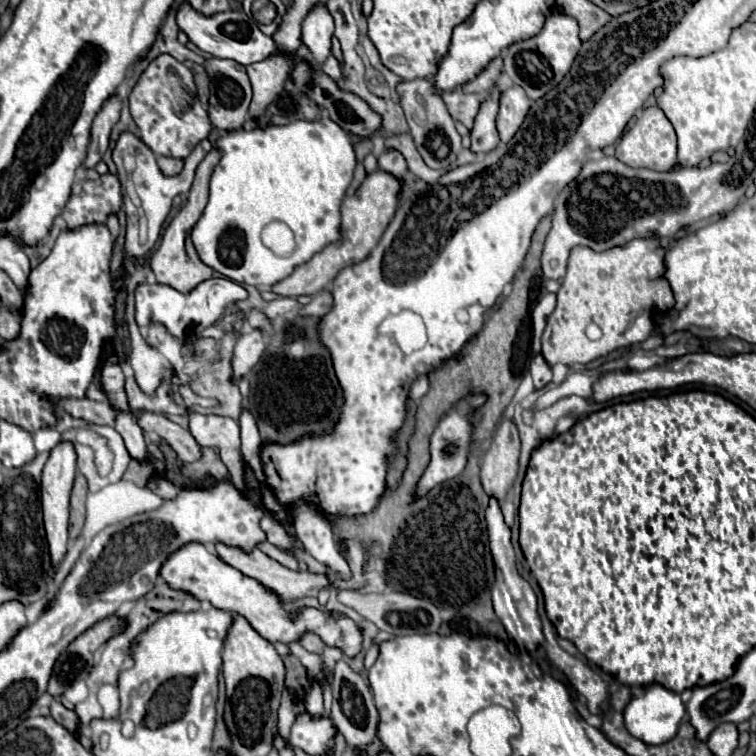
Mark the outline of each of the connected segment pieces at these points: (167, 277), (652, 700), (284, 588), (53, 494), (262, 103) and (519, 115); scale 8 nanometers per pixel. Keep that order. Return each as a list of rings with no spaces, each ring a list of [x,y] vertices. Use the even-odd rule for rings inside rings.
[[[214,147],[214,149],[210,149],[210,151],[206,153],[206,157],[202,159],[202,163],[196,167],[194,183],[192,183],[192,187],[190,187],[190,191],[188,191],[188,201],[186,201],[186,205],[178,211],[178,215],[168,223],[168,227],[164,229],[160,247],[158,247],[158,251],[156,251],[156,253],[152,255],[152,259],[150,259],[150,267],[152,267],[152,271],[154,271],[154,275],[156,275],[156,281],[174,287],[174,289],[178,289],[180,293],[190,293],[196,285],[200,285],[202,281],[214,277],[214,271],[210,271],[210,267],[206,267],[206,265],[198,259],[198,255],[196,255],[192,243],[188,241],[188,237],[190,237],[190,227],[194,227],[194,223],[200,219],[200,215],[202,215],[202,211],[204,211],[204,207],[206,207],[208,181],[210,181],[210,175],[212,175],[214,167],[216,167],[218,161],[220,161],[220,155],[222,155],[220,149]]]
[[[650,685],[644,689],[642,697],[634,697],[624,711],[624,723],[632,737],[644,741],[646,745],[662,745],[676,737],[682,717],[686,715],[686,707],[678,693],[664,689],[662,685]]]
[[[222,543],[216,545],[216,553],[220,555],[222,561],[230,563],[234,569],[242,571],[244,575],[252,577],[252,579],[258,579],[262,585],[270,587],[272,591],[278,591],[278,595],[282,595],[282,599],[286,599],[286,603],[294,601],[294,599],[300,599],[300,597],[316,597],[320,589],[330,589],[330,579],[328,575],[324,573],[312,573],[312,571],[290,571],[286,567],[282,567],[280,563],[276,563],[274,559],[270,559],[268,555],[264,555],[260,549],[252,549],[252,551],[244,551],[240,547],[226,547]]]
[[[60,441],[56,447],[50,449],[50,457],[42,469],[42,481],[40,481],[40,501],[42,501],[42,513],[44,513],[44,527],[46,537],[50,545],[50,555],[54,563],[60,563],[66,555],[68,545],[68,503],[70,503],[70,489],[76,475],[76,451],[70,441]]]
[[[266,59],[266,63],[254,63],[246,67],[252,85],[252,103],[248,109],[250,119],[258,119],[278,97],[278,93],[284,89],[286,71],[286,59]]]
[[[514,85],[506,91],[502,91],[500,111],[496,117],[496,127],[498,127],[502,143],[508,143],[514,137],[514,133],[520,129],[530,105],[532,105],[532,101],[526,97],[522,87]]]

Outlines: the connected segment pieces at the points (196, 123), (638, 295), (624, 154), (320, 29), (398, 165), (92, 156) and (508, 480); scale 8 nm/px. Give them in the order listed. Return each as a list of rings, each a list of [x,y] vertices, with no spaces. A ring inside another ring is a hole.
[[[160,55],[142,73],[130,95],[130,111],[140,129],[142,143],[156,155],[186,159],[190,151],[212,131],[208,113],[198,101],[192,71],[170,55]],[[180,73],[186,73],[184,77]]]
[[[656,235],[648,239],[638,237],[600,253],[582,245],[574,247],[556,293],[556,309],[548,317],[548,325],[542,333],[544,359],[550,365],[586,365],[614,349],[646,341],[658,329],[652,309],[658,307],[660,313],[666,313],[674,307],[674,293],[664,277],[664,255],[666,249],[660,247]],[[590,323],[602,329],[602,339],[590,341],[586,337],[584,331]]]
[[[658,105],[642,109],[640,117],[636,119],[636,125],[628,133],[624,133],[620,143],[616,145],[616,157],[630,167],[646,167],[652,171],[672,171],[680,167],[678,157],[676,157],[674,127]]]
[[[324,3],[314,5],[302,21],[302,41],[312,51],[312,63],[320,63],[330,55],[330,39],[334,33],[334,19]]]
[[[384,151],[378,157],[378,167],[390,175],[394,175],[396,179],[404,179],[408,167],[406,167],[406,159],[402,159],[402,155],[398,155],[398,151]]]
[[[112,95],[104,103],[104,109],[94,119],[94,125],[92,125],[92,141],[90,141],[88,157],[86,157],[86,163],[84,163],[86,169],[94,169],[96,163],[102,161],[102,155],[106,153],[108,143],[110,143],[112,127],[118,123],[118,119],[120,119],[120,99],[116,95]]]
[[[512,419],[498,423],[494,443],[488,449],[480,467],[480,481],[484,493],[488,497],[494,497],[498,503],[502,503],[512,489],[518,473],[518,455],[520,437],[516,425],[512,423]]]

